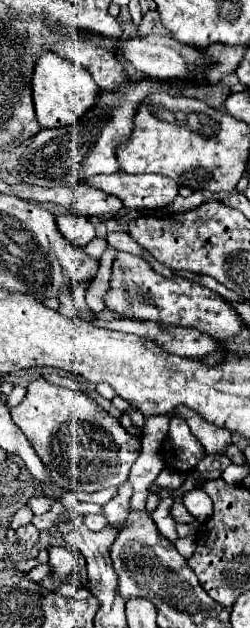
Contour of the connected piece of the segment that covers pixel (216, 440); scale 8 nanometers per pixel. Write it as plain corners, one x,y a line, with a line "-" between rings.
180,406
180,408
176,408
176,414
186,418
192,434
202,442
206,454
224,454
228,450
228,446
232,446
232,434
228,430
222,430
222,428
206,422
194,410

